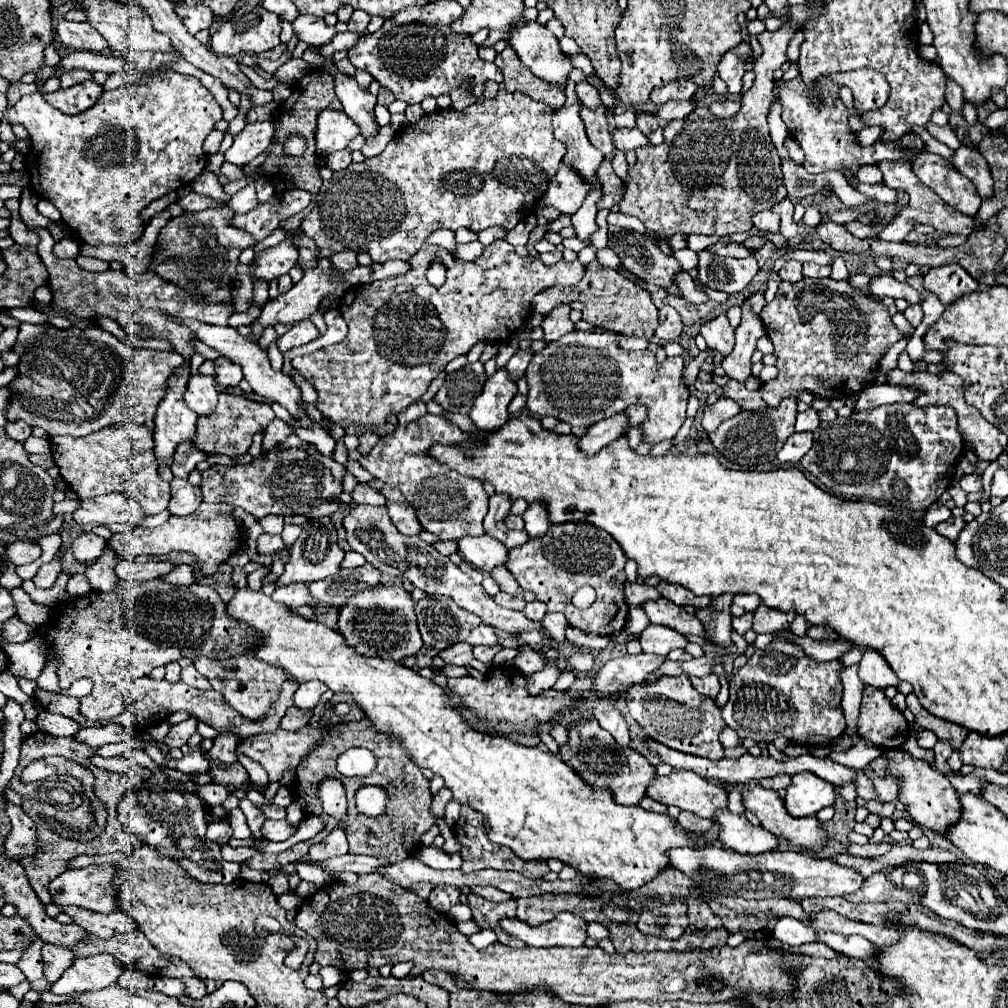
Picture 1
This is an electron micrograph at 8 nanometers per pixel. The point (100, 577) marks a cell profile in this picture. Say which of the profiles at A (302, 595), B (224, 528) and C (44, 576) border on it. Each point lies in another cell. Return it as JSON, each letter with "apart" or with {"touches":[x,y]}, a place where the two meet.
{"A":"apart","B":{"touches":[114,550]},"C":"apart"}

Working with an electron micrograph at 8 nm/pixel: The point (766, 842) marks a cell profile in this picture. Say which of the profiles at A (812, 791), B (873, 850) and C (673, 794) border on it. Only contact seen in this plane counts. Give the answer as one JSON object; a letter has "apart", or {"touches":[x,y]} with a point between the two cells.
{"A":"apart","B":"apart","C":{"touches":[718,811]}}

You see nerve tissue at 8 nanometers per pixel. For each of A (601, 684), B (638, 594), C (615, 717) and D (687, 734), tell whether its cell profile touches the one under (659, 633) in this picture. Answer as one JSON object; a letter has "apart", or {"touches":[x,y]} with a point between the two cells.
{"A":{"touches":[654,653]},"B":"apart","C":"apart","D":"apart"}

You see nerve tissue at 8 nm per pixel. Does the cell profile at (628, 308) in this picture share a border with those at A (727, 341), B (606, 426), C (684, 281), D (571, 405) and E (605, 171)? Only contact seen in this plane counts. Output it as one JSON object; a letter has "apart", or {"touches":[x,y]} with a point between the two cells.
{"A":"apart","B":"apart","C":"apart","D":{"touches":[607,329]},"E":"apart"}

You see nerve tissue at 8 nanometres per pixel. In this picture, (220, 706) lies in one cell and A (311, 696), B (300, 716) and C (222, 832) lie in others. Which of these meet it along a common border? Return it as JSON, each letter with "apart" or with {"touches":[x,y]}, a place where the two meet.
{"A":{"touches":[293,695]},"B":{"touches":[284,715]},"C":"apart"}

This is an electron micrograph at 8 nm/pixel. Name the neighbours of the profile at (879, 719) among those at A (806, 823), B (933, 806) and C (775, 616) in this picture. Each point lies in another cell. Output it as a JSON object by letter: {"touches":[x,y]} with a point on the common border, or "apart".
{"A":"apart","B":{"touches":[892,749]},"C":"apart"}

